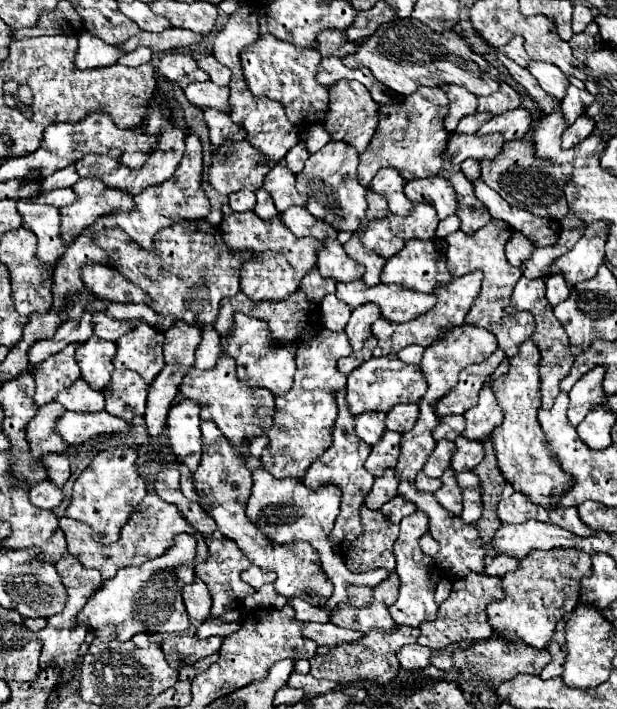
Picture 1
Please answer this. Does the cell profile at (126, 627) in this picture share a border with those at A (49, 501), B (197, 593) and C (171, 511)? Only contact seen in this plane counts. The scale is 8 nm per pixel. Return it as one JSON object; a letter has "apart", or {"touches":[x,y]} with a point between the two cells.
{"A":"apart","B":{"touches":[183,602]},"C":{"touches":[162,553]}}

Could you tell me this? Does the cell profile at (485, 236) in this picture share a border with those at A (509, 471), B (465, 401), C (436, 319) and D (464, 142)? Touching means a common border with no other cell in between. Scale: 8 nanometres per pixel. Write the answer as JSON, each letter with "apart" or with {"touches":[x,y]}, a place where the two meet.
{"A":{"touches":[519,347]},"B":{"touches":[502,350]},"C":{"touches":[479,290]},"D":"apart"}

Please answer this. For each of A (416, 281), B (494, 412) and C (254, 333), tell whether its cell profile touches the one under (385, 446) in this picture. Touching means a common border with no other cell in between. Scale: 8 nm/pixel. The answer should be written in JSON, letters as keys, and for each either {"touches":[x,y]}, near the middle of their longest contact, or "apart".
{"A":"apart","B":"apart","C":"apart"}

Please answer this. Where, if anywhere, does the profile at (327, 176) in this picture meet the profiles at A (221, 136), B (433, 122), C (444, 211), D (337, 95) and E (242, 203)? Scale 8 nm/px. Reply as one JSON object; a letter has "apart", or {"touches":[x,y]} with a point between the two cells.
{"A":"apart","B":{"touches":[357,176]},"C":"apart","D":{"touches":[346,143]},"E":"apart"}

